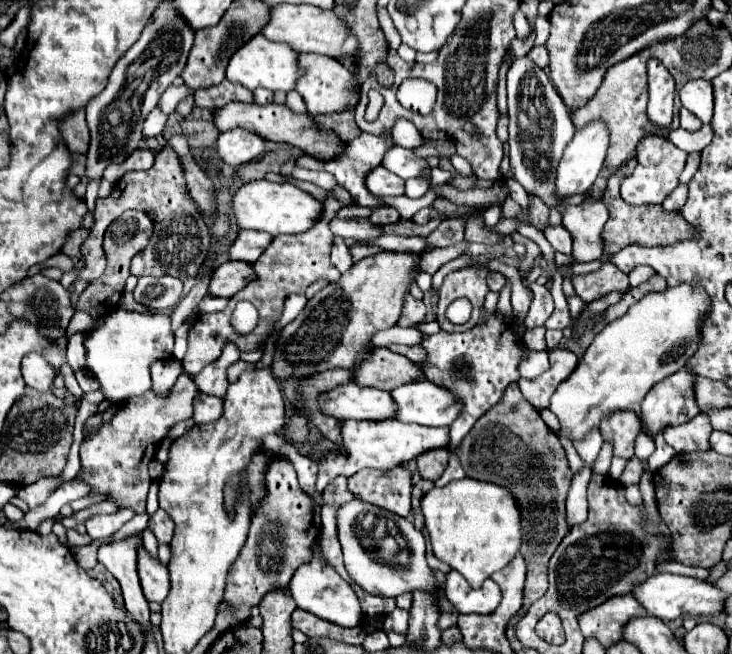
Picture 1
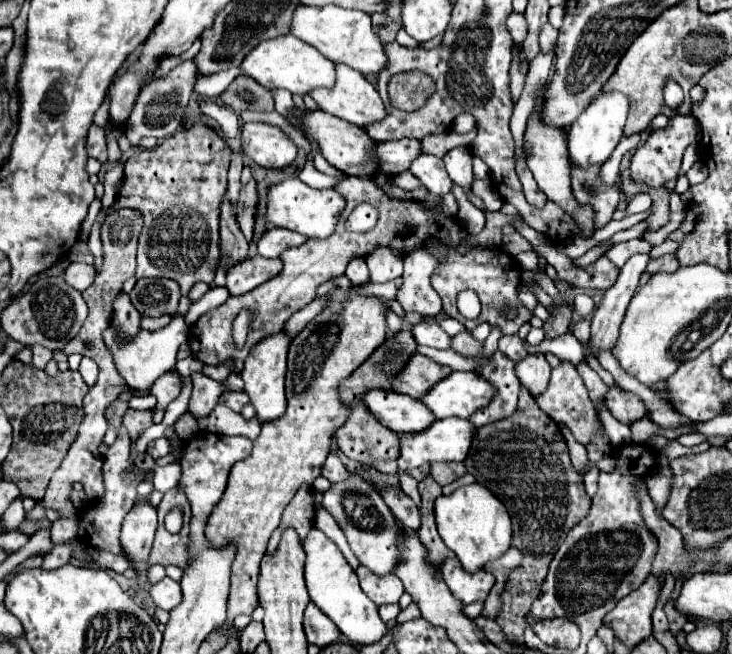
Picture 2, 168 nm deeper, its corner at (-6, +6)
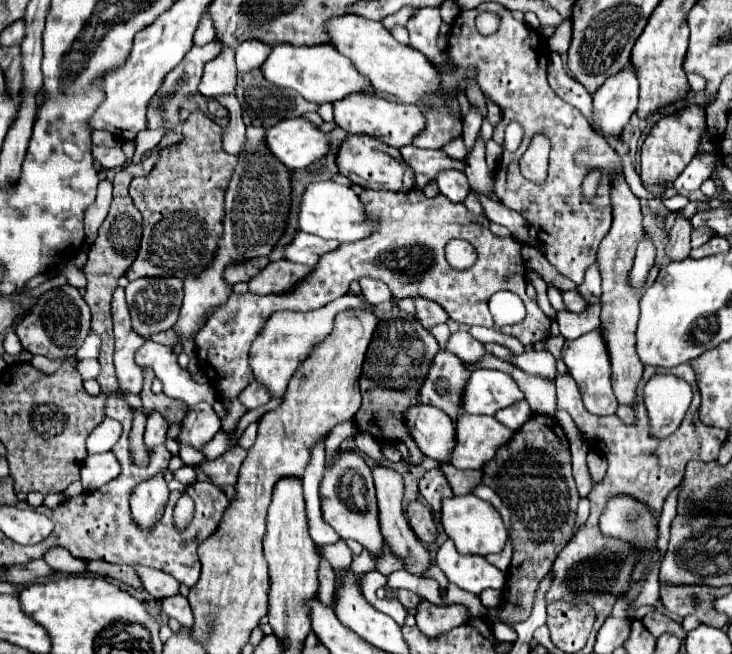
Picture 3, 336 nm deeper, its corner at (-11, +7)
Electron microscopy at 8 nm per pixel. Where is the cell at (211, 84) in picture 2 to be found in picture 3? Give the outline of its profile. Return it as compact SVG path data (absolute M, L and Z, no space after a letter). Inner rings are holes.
M247 40L247 44L243 44L243 46L239 46L237 48L237 56L235 56L235 60L237 60L237 70L239 72L249 72L249 70L253 70L253 68L259 68L259 64L263 64L263 60L267 58L267 52L269 52L271 48L267 48L267 46L263 46L263 44L259 44L259 42L251 42L251 40Z

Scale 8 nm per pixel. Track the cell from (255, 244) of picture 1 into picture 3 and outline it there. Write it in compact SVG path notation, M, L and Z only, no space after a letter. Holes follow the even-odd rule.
M297 232L293 242L285 246L285 258L291 262L315 266L315 260L319 260L323 252L335 250L337 246L339 246L337 240L325 240L307 232Z

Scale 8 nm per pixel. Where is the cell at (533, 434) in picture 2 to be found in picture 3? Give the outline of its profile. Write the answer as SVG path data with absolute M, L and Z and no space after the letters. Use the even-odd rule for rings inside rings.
M533 414L513 438L497 448L495 456L483 464L483 484L493 488L511 512L513 560L503 586L503 600L497 618L505 624L529 618L539 582L551 570L555 556L573 536L579 492L571 474L571 452L563 442L563 430L555 418Z

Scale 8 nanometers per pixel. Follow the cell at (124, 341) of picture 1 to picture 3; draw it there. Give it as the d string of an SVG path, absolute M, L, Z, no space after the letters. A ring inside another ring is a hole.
M147 340L147 344L143 344L143 348L139 348L135 354L135 364L141 370L153 370L155 378L163 382L163 394L171 398L183 400L189 406L195 406L203 400L209 404L215 402L213 386L197 384L191 374L179 366L173 346L163 346Z

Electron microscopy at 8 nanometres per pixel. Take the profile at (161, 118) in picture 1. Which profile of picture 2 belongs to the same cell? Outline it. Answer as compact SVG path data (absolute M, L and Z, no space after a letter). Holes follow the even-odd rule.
M184 61L182 65L176 65L174 69L170 69L170 73L166 73L166 77L156 79L150 85L146 85L140 91L136 105L130 113L130 119L126 123L126 129L124 129L130 143L138 145L138 141L142 137L166 139L166 137L174 135L182 123L182 115L184 115L184 109L186 109L190 95L194 91L196 79L198 79L198 67L194 67L194 61Z

